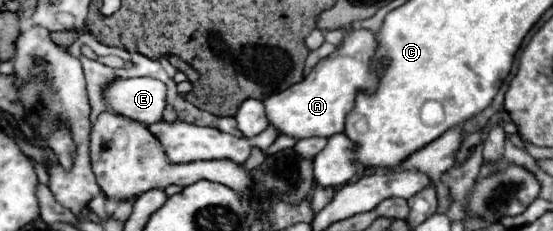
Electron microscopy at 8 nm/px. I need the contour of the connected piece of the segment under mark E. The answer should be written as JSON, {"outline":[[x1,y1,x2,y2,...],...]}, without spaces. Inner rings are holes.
{"outline":[[156,78,118,80,106,90,106,98,118,114,142,124,154,124,162,120,166,108,166,84]]}

